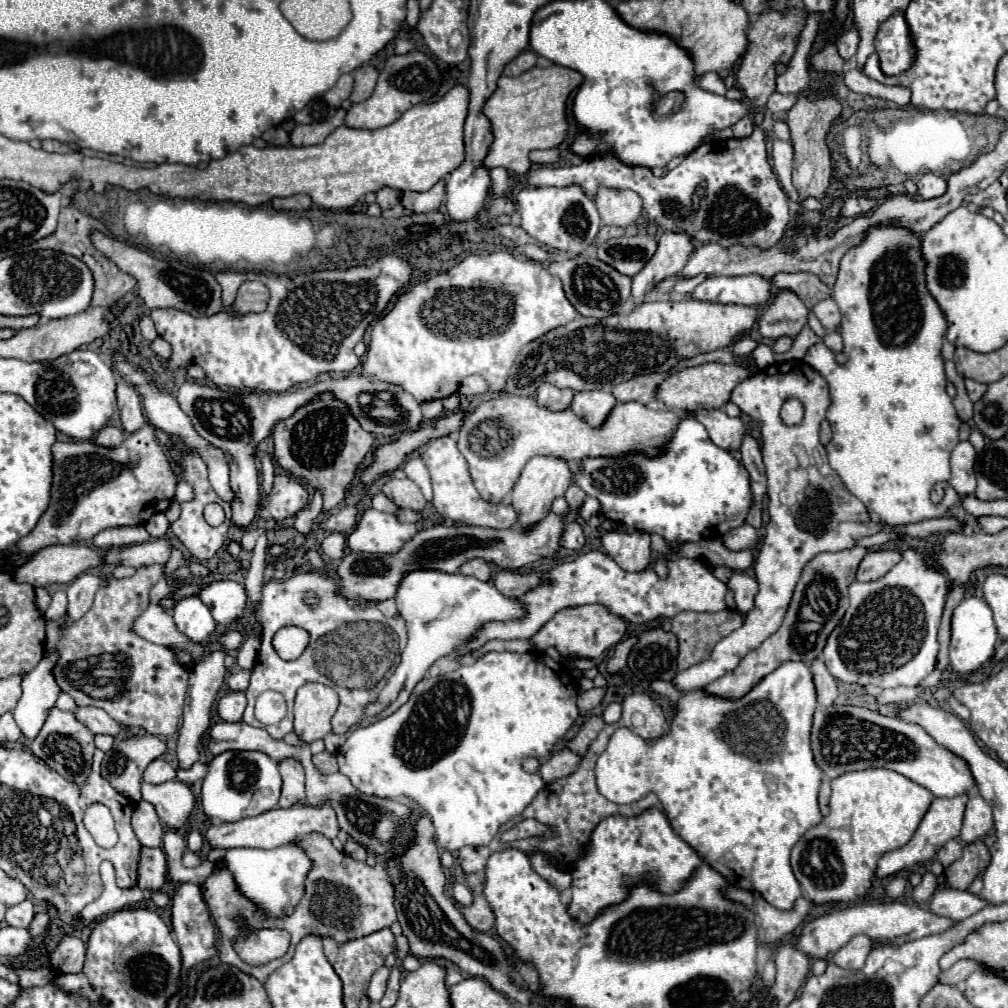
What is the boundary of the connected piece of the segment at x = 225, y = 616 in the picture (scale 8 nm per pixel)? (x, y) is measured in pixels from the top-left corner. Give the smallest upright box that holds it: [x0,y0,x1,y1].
[194,580,246,624]

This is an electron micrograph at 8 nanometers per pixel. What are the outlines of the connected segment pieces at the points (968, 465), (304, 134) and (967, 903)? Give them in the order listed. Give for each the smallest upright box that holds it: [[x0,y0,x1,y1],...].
[[950,442,976,496],[290,108,344,146],[928,888,988,922]]

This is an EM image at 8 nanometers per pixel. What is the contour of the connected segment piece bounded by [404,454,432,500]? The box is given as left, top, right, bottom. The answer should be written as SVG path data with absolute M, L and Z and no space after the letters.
M418 454L410 456L410 458L404 462L404 472L406 472L406 476L408 476L410 480L414 480L414 482L420 486L420 490L424 492L424 496L426 496L428 500L432 500L432 488L430 488L428 468L426 468L426 464L422 462L422 458L420 458Z

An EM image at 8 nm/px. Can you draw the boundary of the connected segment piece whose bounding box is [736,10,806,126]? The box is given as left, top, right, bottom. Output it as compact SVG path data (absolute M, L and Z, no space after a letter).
M790 10L788 14L778 14L778 12L764 12L756 20L752 18L748 24L748 48L742 56L742 62L736 70L736 86L744 92L746 100L752 106L752 118L754 126L760 126L766 114L766 102L770 94L776 92L776 68L786 64L794 50L796 50L796 40L804 28L806 22L806 12L804 10Z

